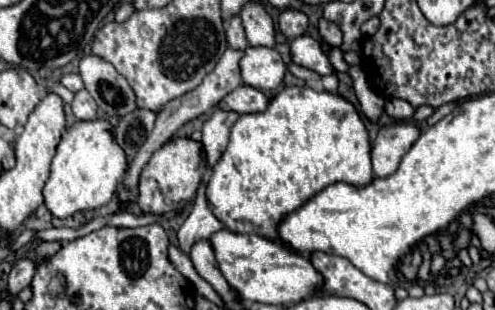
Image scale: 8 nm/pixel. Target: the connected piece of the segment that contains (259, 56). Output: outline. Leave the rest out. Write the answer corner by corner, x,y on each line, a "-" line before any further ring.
248,47
246,55
240,61
242,79
246,85
272,91
276,89
286,73
286,65
276,49
268,47

